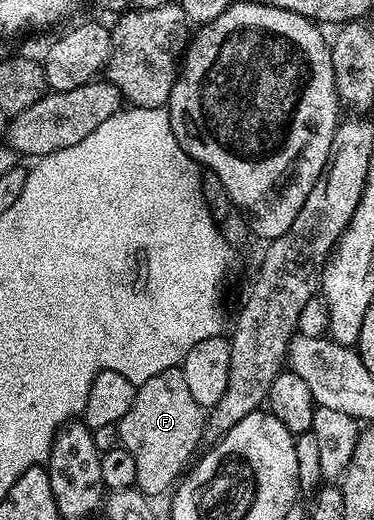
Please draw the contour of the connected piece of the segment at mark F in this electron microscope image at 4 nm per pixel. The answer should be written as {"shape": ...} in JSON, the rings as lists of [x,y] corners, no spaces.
{"shape":[[[180,368],[159,371],[159,375],[151,375],[136,388],[131,409],[116,424],[119,445],[135,458],[135,488],[145,497],[158,499],[165,492],[166,496],[190,468],[198,452],[197,444],[205,437],[207,413],[195,403]]]}

